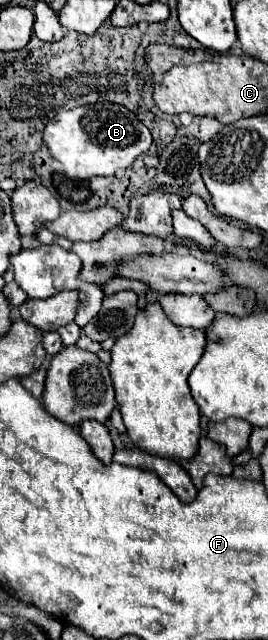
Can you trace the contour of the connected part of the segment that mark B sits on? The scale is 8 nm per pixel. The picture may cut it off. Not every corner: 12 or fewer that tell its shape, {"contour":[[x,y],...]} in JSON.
{"contour":[[125,106],[59,112],[43,140],[63,174],[111,176],[151,148]]}

